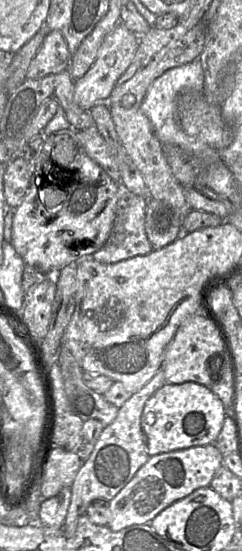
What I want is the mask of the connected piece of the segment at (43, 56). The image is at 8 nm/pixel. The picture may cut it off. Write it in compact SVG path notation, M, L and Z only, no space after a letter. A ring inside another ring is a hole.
M50 30L32 59L26 77L37 79L60 73L68 68L71 54L66 40L59 30Z

